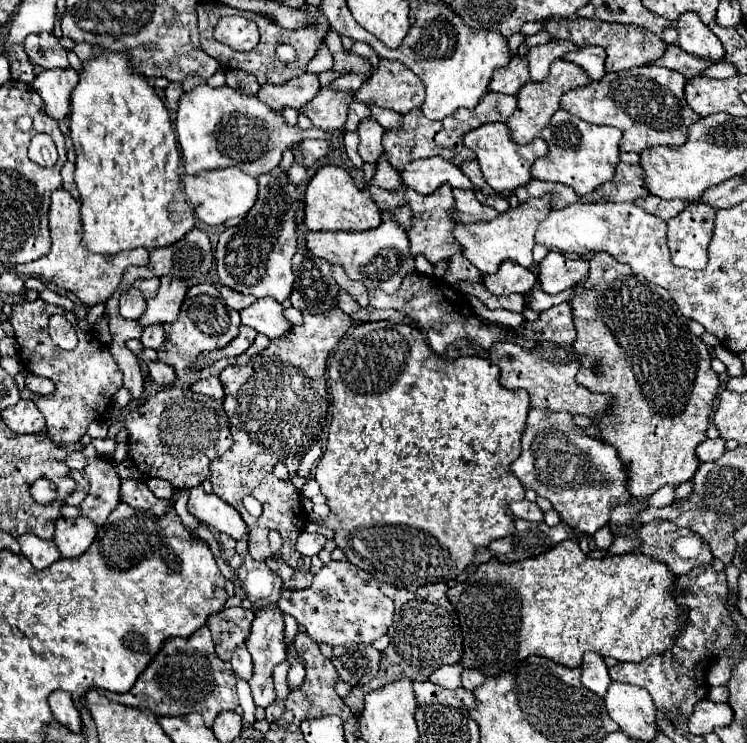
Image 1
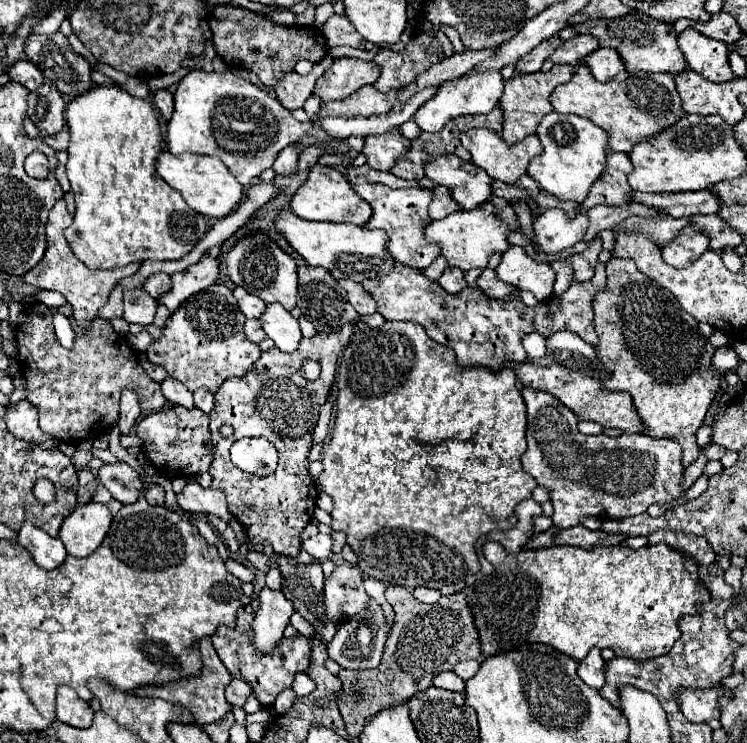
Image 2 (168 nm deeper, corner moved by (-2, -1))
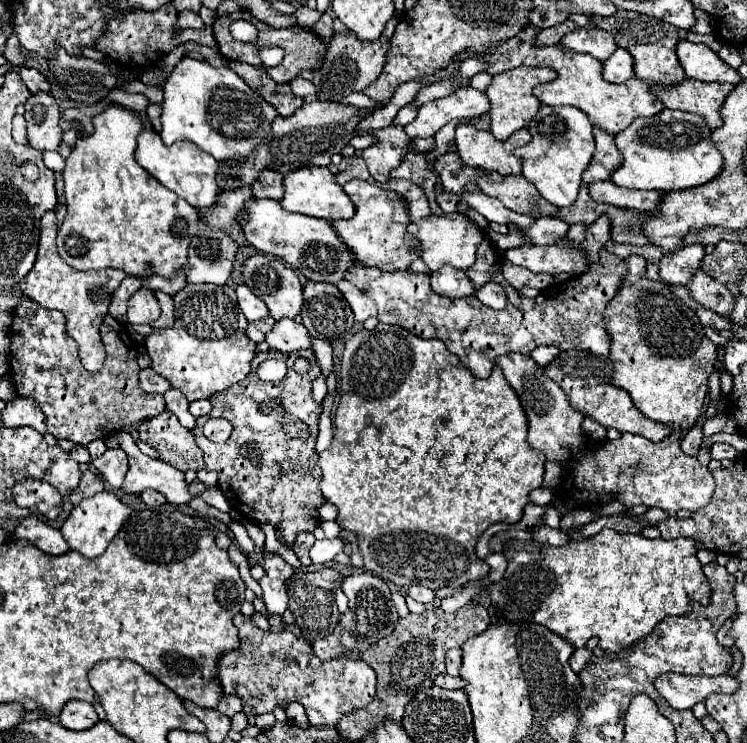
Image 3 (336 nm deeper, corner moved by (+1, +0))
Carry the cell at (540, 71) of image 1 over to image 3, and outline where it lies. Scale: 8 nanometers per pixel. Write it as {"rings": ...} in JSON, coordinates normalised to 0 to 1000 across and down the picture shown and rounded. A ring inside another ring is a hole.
{"rings":[[[775,38],[764,46],[759,46],[751,59],[756,65],[764,65],[770,70],[783,70],[791,73],[799,81],[813,81],[823,67],[826,57],[818,43],[810,43],[805,38]]]}

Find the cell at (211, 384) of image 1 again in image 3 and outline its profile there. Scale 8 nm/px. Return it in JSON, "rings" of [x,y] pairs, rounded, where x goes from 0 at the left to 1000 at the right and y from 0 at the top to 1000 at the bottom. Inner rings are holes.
{"rings":[[[261,538],[261,541],[253,544],[253,555],[256,555],[261,563],[280,557],[280,552],[282,552],[282,541],[280,541],[280,538]]]}

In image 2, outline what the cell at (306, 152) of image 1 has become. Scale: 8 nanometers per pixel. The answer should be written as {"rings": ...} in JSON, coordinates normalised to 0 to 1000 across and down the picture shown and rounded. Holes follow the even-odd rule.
{"rings":[[[394,192],[388,198],[383,198],[383,201],[378,201],[369,219],[367,219],[369,233],[375,233],[375,236],[399,233],[399,209],[402,209],[402,203],[399,203],[399,198]]]}

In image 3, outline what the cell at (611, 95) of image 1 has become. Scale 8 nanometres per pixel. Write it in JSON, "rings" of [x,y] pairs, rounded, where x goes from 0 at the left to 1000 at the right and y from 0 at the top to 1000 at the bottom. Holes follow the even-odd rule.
{"rings":[[[705,35],[689,51],[681,51],[679,57],[668,57],[668,62],[663,62],[657,67],[647,67],[647,73],[657,73],[657,89],[652,89],[649,97],[671,100],[676,94],[696,89],[740,92],[746,97],[746,105],[735,113],[722,113],[714,121],[714,127],[722,132],[722,137],[735,140],[735,143],[770,143],[786,153],[791,167],[805,170],[818,180],[837,175],[853,156],[874,156],[888,148],[888,137],[882,137],[869,124],[866,110],[853,108],[853,105],[839,108],[834,113],[810,110],[807,102],[802,100],[805,83],[799,78],[791,78],[788,73],[780,73],[780,70],[759,67],[751,59],[732,62],[732,65],[719,62],[716,59],[719,43],[722,43],[719,38]]]}

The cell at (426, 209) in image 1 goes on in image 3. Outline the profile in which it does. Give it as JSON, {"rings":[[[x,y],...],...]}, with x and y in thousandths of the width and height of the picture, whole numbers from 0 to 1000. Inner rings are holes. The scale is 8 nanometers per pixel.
{"rings":[[[489,242],[465,245],[459,250],[459,258],[465,258],[465,264],[470,266],[475,288],[467,296],[446,296],[443,304],[481,355],[491,361],[507,361],[513,366],[531,366],[545,361],[556,347],[561,347],[558,339],[550,336],[558,331],[558,326],[542,310],[550,296],[542,272],[531,261],[505,253],[502,248],[494,248]]]}

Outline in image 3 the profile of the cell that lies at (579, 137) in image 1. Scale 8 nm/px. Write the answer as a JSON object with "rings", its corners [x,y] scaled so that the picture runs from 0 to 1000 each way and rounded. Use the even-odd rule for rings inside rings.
{"rings":[[[724,143],[716,159],[708,164],[711,191],[689,207],[697,213],[700,237],[722,256],[722,261],[746,280],[759,280],[770,272],[778,253],[778,234],[788,223],[797,202],[794,167],[788,159],[764,143]]]}

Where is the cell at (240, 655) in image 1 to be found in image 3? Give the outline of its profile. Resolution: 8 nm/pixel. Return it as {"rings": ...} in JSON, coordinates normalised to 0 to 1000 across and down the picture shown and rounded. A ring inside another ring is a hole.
{"rings":[[[301,934],[299,942],[296,942],[296,948],[290,950],[290,956],[293,956],[296,961],[307,964],[307,966],[312,966],[317,958],[323,958],[323,953],[325,953],[323,939],[317,939],[317,937],[307,937],[307,934]]]}

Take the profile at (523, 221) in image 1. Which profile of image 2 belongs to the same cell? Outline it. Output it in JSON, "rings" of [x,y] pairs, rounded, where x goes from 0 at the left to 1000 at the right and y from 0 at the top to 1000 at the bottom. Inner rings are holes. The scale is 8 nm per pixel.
{"rings":[[[648,273],[648,279],[637,279],[629,284],[610,284],[589,297],[576,297],[570,306],[570,322],[576,327],[586,327],[592,332],[592,343],[600,346],[602,359],[616,359],[618,365],[627,362],[651,362],[653,349],[661,341],[675,341],[683,335],[680,316],[691,308],[675,297],[667,287],[659,287],[659,273]]]}

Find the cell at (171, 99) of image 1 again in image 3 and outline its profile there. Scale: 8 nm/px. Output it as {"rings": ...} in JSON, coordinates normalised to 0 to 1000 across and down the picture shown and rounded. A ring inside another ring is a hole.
{"rings":[[[199,140],[194,151],[197,151],[197,156],[199,156],[202,167],[205,167],[205,175],[213,178],[213,170],[216,170],[216,140]]]}

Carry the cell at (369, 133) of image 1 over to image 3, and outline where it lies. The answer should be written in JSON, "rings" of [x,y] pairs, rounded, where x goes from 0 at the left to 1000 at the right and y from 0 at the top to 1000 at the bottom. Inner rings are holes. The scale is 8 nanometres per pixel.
{"rings":[[[529,167],[502,175],[502,186],[505,191],[491,202],[486,202],[483,210],[499,242],[515,245],[521,240],[521,231],[537,221],[539,207],[545,207],[548,186],[539,170],[529,170]]]}

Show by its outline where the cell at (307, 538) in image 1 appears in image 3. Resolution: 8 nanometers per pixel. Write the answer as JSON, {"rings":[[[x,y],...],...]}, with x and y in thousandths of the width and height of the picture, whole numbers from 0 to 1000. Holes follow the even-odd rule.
{"rings":[[[432,724],[432,727],[424,727],[416,738],[416,754],[422,762],[438,762],[440,756],[448,754],[448,748],[454,743],[459,743],[459,735],[462,729],[456,724]]]}

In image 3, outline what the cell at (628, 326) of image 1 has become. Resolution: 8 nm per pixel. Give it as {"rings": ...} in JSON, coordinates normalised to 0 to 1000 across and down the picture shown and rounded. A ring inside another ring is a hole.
{"rings":[[[842,345],[837,353],[842,369],[810,417],[813,447],[821,458],[821,517],[839,525],[847,544],[871,565],[920,581],[930,573],[949,528],[946,509],[954,501],[957,463],[944,452],[933,423],[893,382],[866,374],[863,347]]]}

